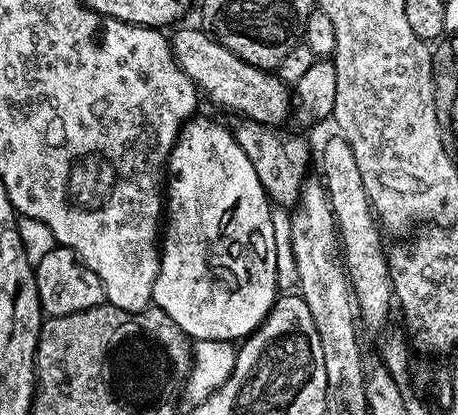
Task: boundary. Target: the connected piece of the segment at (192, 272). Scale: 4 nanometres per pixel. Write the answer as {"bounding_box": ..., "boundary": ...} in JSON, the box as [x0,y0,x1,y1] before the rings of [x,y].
{"bounding_box":[152,117,278,341],"boundary":[[[193,117],[180,129],[180,135],[172,146],[166,168],[166,218],[162,223],[162,242],[160,244],[160,268],[158,277],[152,286],[152,303],[161,307],[182,329],[189,339],[227,339],[229,341],[243,341],[252,332],[259,329],[262,321],[270,313],[278,298],[276,285],[276,250],[274,249],[274,221],[272,220],[273,204],[270,202],[262,181],[258,181],[258,173],[254,173],[254,165],[250,165],[250,157],[238,145],[231,130],[212,119]]]}

